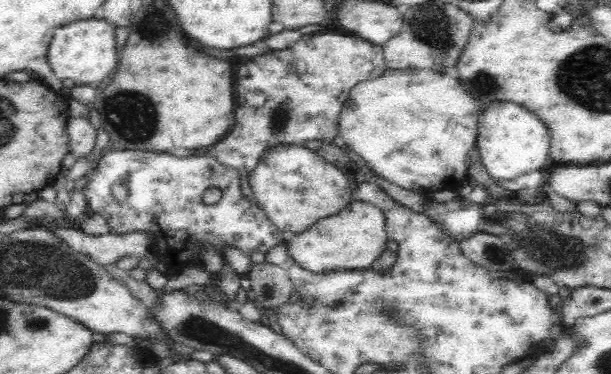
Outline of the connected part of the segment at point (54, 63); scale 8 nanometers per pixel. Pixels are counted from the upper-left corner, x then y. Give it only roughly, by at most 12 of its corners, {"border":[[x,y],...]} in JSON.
{"border":[[79,19],[56,29],[48,63],[97,87],[113,73],[114,27]]}

